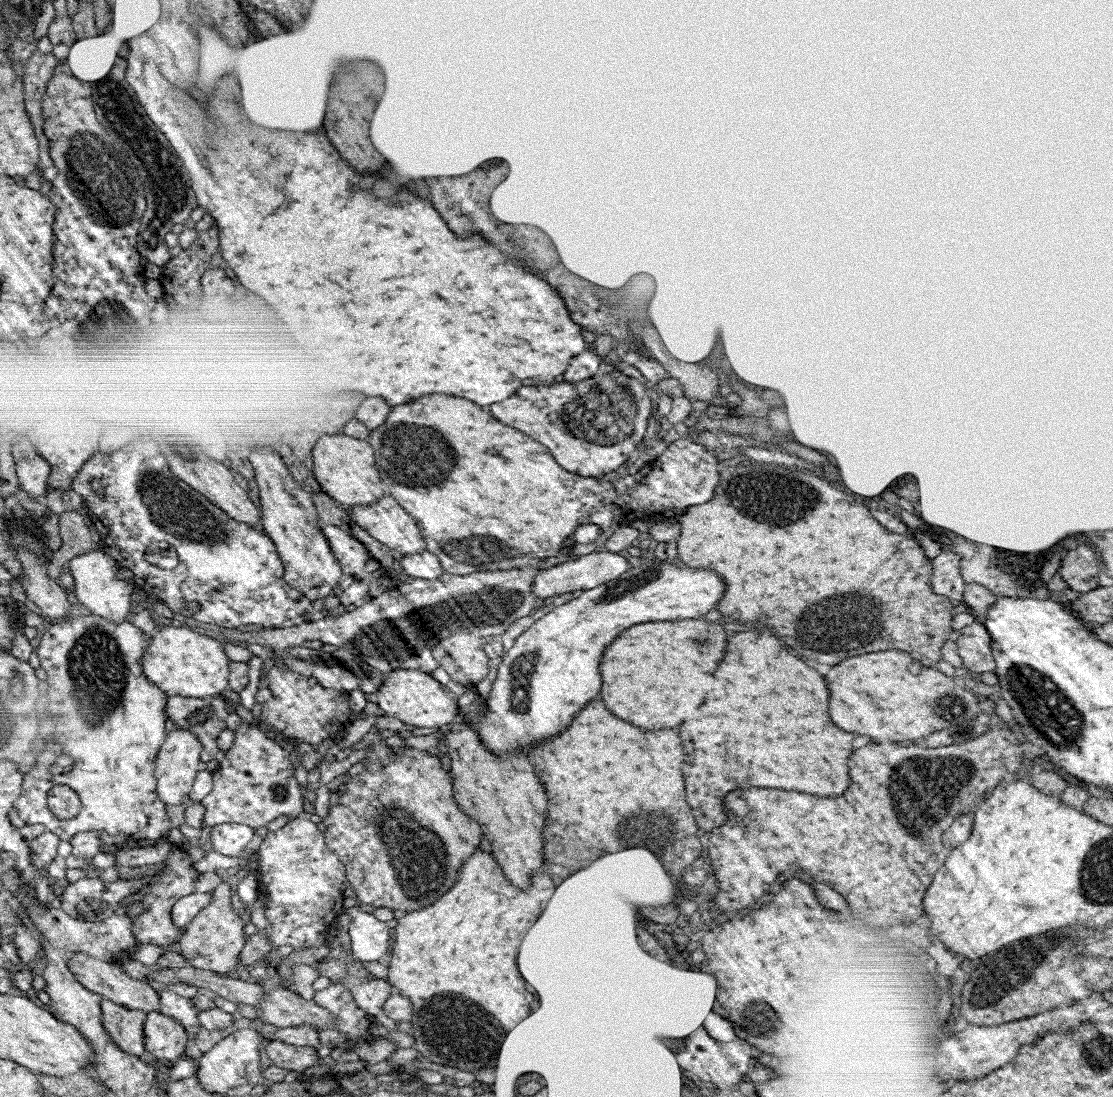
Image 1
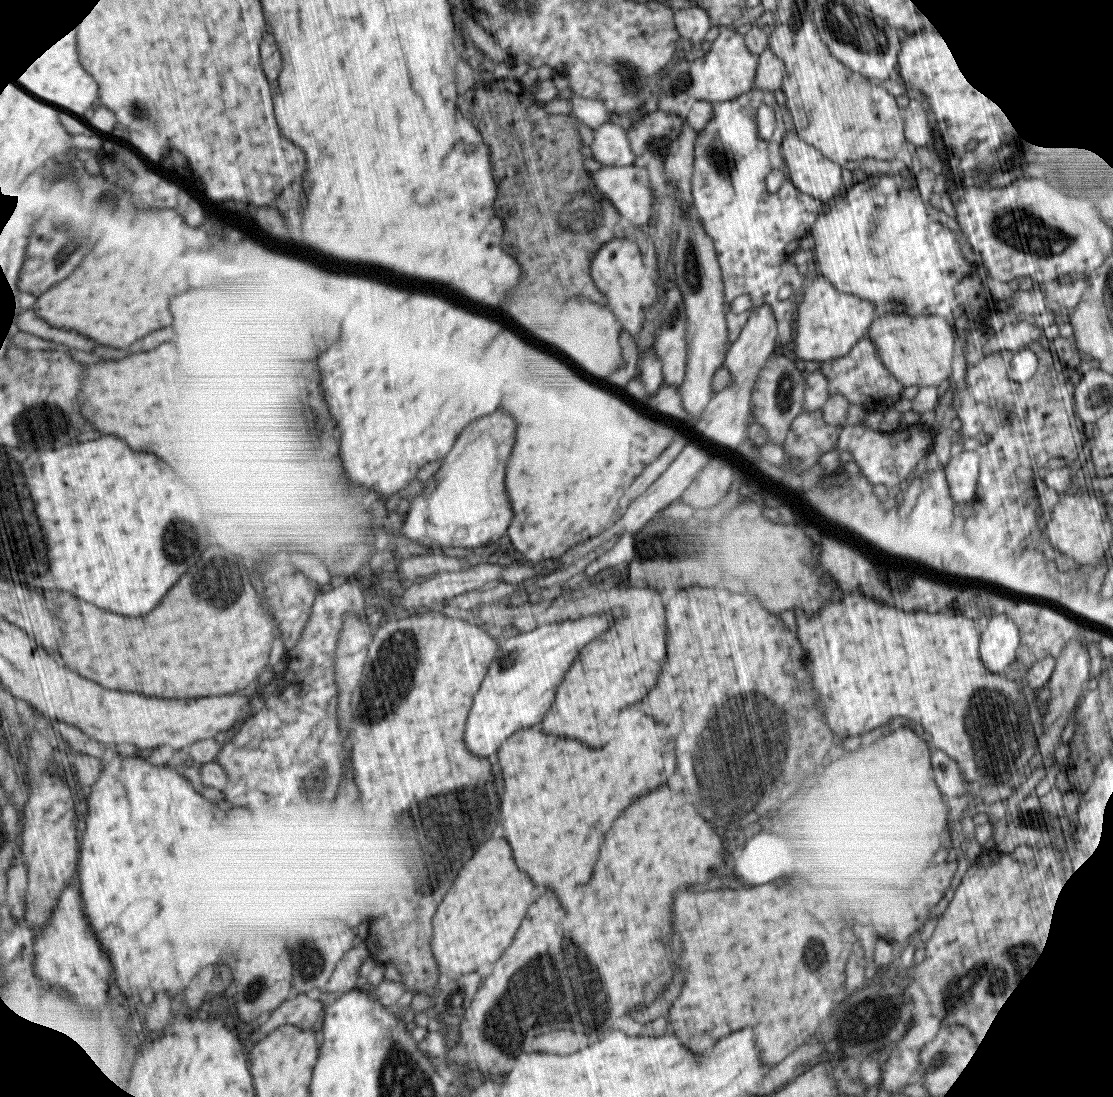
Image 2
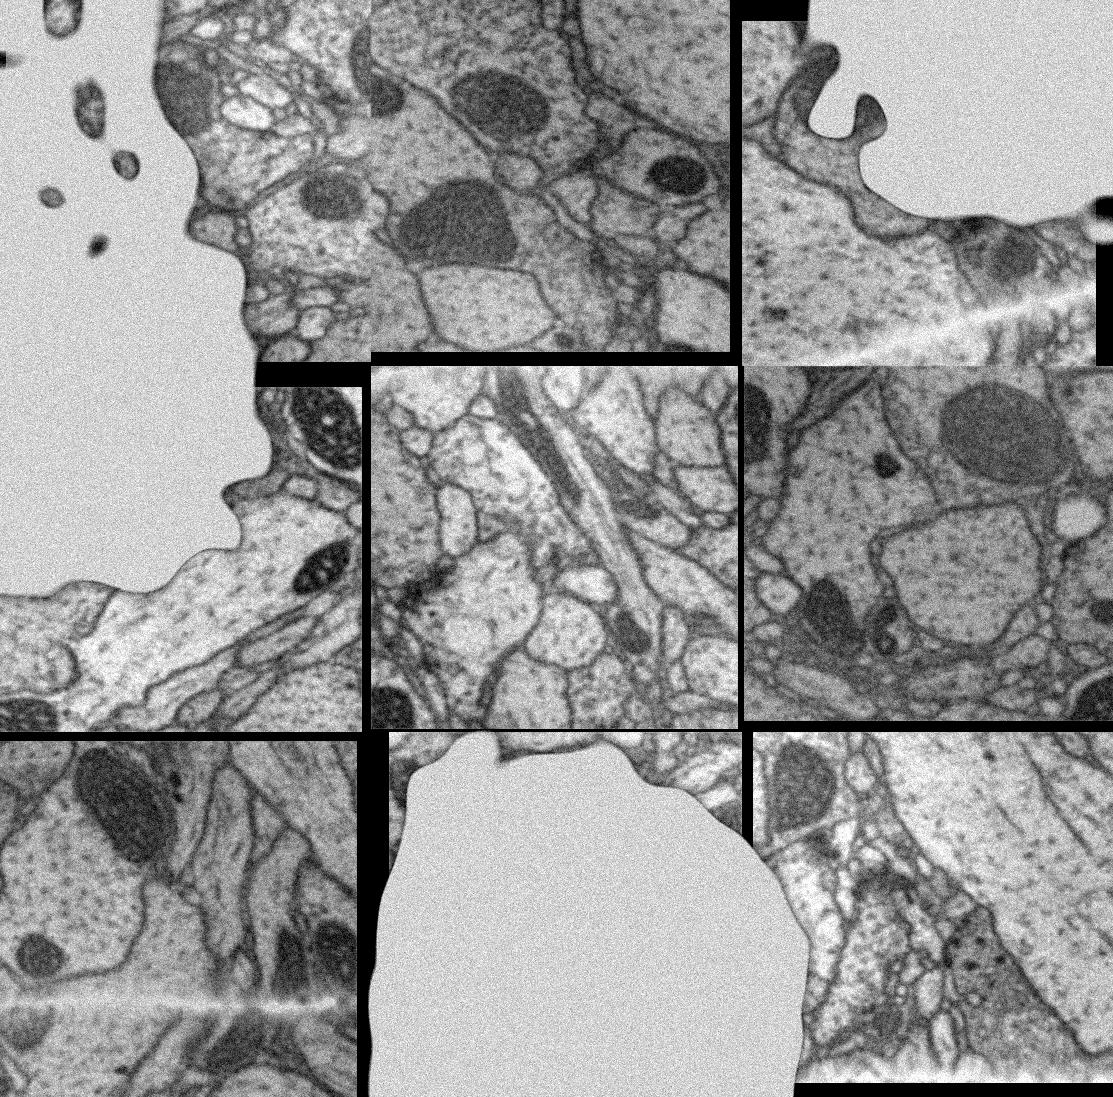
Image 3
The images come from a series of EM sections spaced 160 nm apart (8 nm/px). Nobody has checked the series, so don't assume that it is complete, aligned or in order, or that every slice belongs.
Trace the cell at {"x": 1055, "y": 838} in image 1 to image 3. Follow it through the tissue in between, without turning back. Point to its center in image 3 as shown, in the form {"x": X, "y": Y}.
{"x": 204, "y": 591}

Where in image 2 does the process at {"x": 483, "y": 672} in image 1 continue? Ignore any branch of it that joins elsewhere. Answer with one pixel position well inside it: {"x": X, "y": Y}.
{"x": 710, "y": 486}

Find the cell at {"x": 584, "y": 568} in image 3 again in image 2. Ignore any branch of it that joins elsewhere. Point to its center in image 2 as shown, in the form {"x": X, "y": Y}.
{"x": 719, "y": 430}

